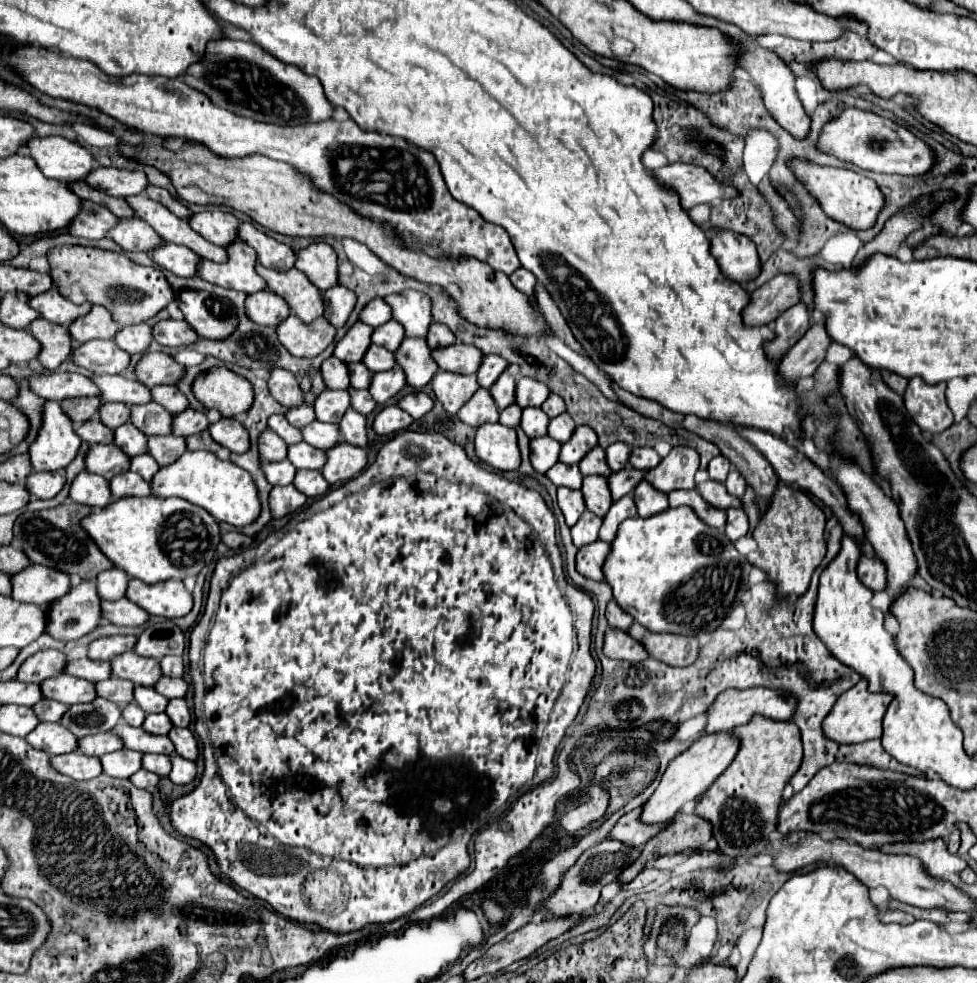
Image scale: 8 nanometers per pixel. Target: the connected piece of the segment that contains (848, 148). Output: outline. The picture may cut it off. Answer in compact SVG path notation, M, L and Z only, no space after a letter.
M856 107L844 109L838 117L822 125L816 149L834 155L840 161L852 163L858 169L884 175L918 177L928 173L936 165L936 151L922 139L918 139L908 127Z

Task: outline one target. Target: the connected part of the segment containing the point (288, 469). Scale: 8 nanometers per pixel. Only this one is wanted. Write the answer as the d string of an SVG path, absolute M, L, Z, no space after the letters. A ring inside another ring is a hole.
M286 459L282 463L262 463L262 469L266 473L266 479L272 483L272 485L290 485L296 477L296 467Z

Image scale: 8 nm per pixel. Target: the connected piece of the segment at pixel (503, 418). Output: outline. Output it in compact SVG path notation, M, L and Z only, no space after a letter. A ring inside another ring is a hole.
M518 405L506 407L506 411L500 413L500 423L506 425L506 427L518 427L520 425L520 417L522 417L522 409Z

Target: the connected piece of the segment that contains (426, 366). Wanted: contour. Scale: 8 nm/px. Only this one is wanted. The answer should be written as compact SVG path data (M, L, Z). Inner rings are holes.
M406 337L396 355L400 369L406 373L408 385L414 389L422 389L424 385L428 385L438 371L438 363L432 359L432 351L426 339Z

